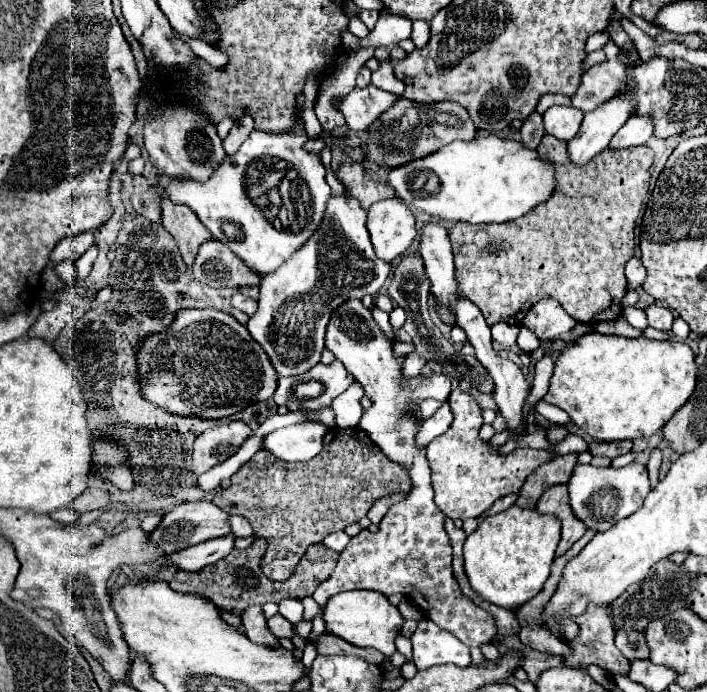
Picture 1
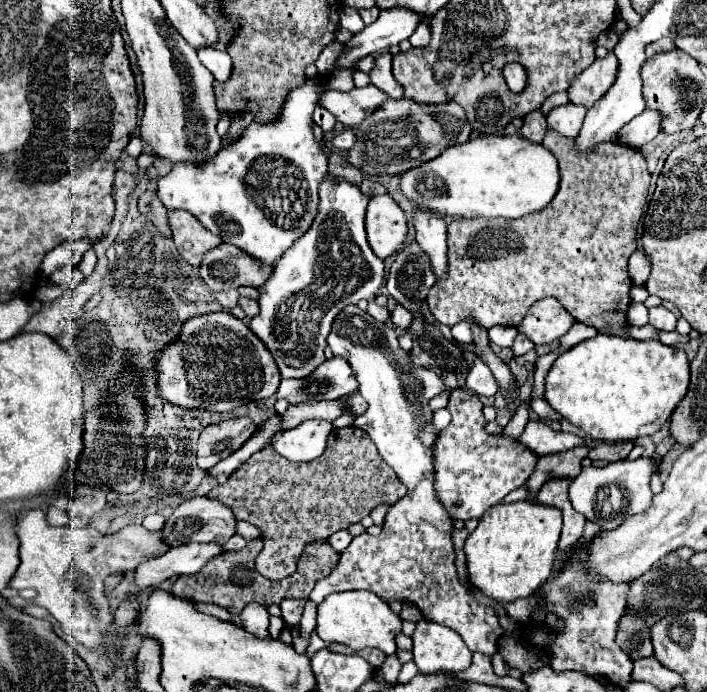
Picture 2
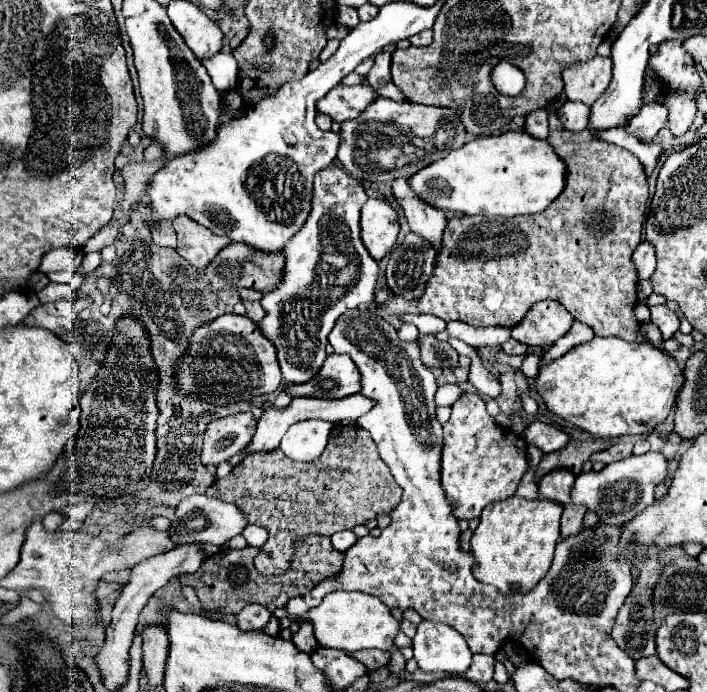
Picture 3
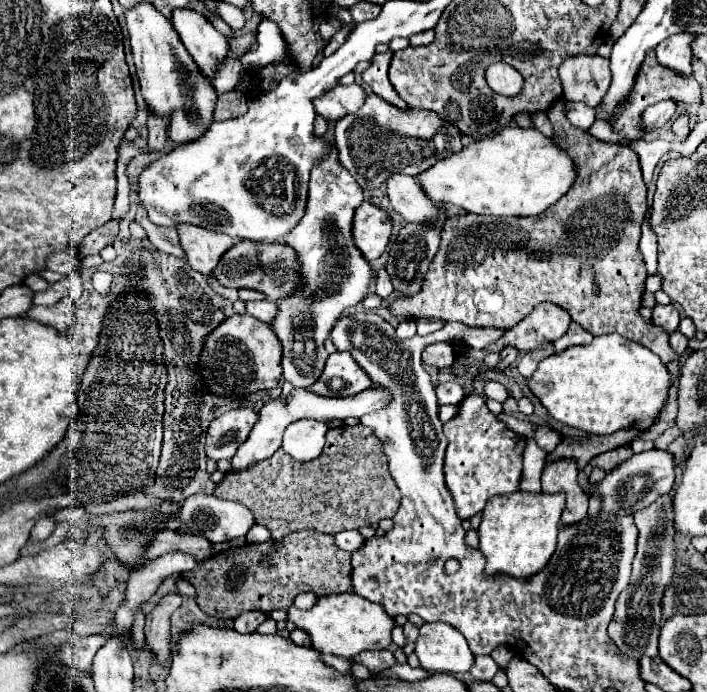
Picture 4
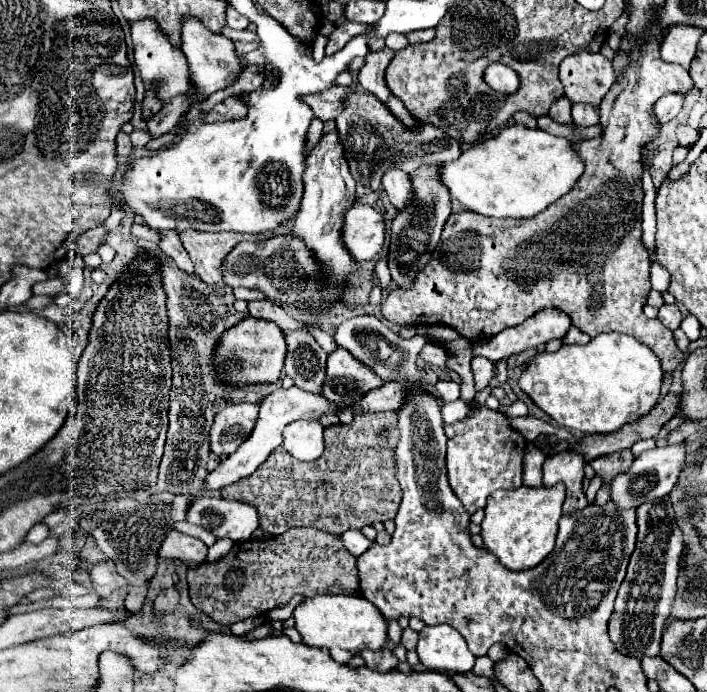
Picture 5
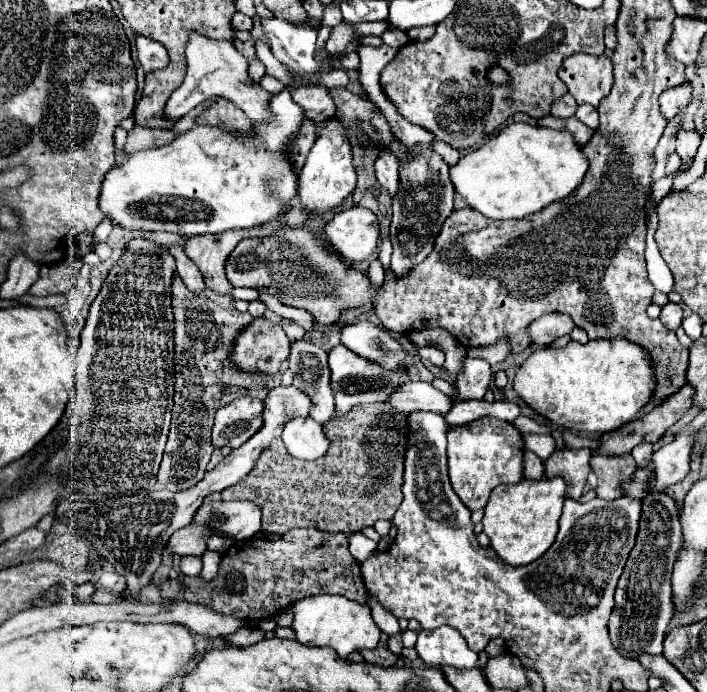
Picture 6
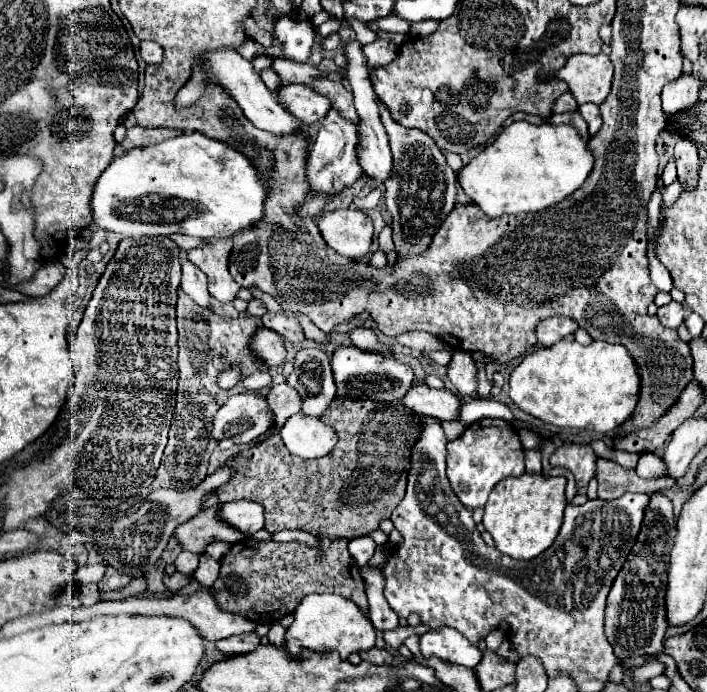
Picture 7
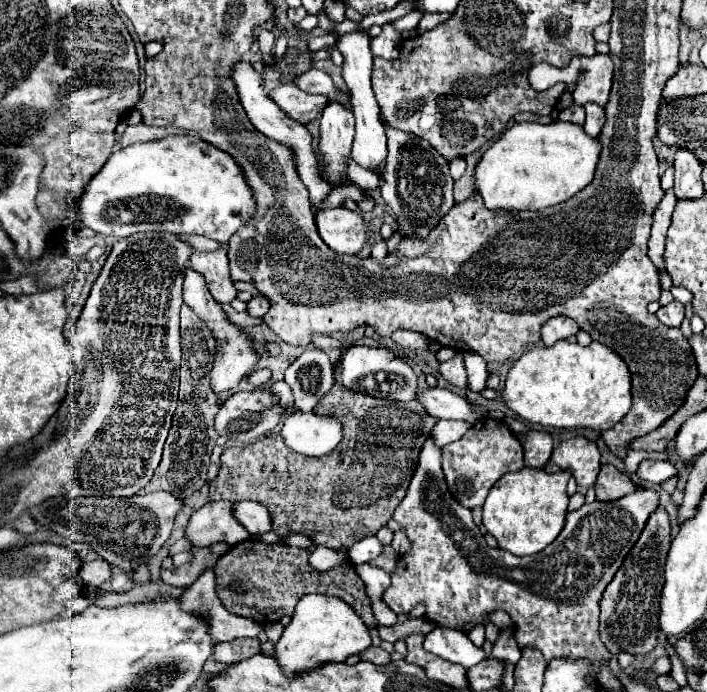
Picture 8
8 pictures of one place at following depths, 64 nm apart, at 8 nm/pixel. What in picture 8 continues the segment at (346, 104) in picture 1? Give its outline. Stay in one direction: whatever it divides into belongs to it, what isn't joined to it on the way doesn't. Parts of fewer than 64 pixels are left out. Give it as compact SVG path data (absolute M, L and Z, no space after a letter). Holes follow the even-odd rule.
M280 84L276 90L270 92L272 100L276 100L276 104L288 112L288 116L292 116L294 120L298 120L300 124L308 124L314 118L318 118L322 114L322 110L328 106L328 98L326 96L316 96L316 94L308 94L304 90L300 90L296 84Z

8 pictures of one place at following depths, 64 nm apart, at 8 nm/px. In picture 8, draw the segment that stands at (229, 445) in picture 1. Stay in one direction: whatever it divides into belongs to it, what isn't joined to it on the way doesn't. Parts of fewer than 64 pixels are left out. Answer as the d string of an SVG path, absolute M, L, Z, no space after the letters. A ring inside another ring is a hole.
M252 390L252 392L232 394L216 414L214 428L220 436L226 436L234 444L248 444L270 434L280 420L282 416L280 416L280 408L276 408L276 396L272 396L270 390Z

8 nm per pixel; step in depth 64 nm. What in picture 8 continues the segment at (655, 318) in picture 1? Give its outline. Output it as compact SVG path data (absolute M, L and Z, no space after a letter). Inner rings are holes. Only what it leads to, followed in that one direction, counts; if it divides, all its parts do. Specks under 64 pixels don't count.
M672 300L668 306L660 306L656 316L666 326L680 326L680 322L684 320L684 306L680 302Z

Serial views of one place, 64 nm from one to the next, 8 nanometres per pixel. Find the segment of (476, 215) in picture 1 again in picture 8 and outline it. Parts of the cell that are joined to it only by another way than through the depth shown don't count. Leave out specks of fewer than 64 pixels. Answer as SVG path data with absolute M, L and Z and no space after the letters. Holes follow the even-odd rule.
M516 122L502 132L502 136L484 152L480 162L474 168L474 194L484 200L488 210L542 210L554 204L560 204L572 198L578 190L588 186L594 178L598 164L600 144L596 138L590 138L582 126L572 122Z

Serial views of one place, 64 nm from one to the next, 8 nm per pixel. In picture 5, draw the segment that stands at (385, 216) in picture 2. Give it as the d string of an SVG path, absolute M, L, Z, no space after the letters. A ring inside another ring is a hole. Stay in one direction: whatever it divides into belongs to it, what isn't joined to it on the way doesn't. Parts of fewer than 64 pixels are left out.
M354 204L344 218L344 244L356 260L366 262L378 256L384 246L384 216L366 204Z

